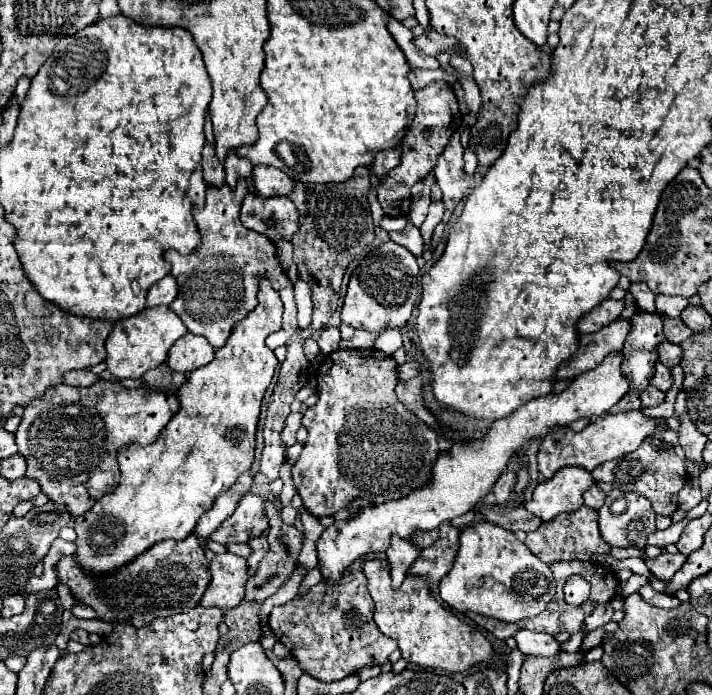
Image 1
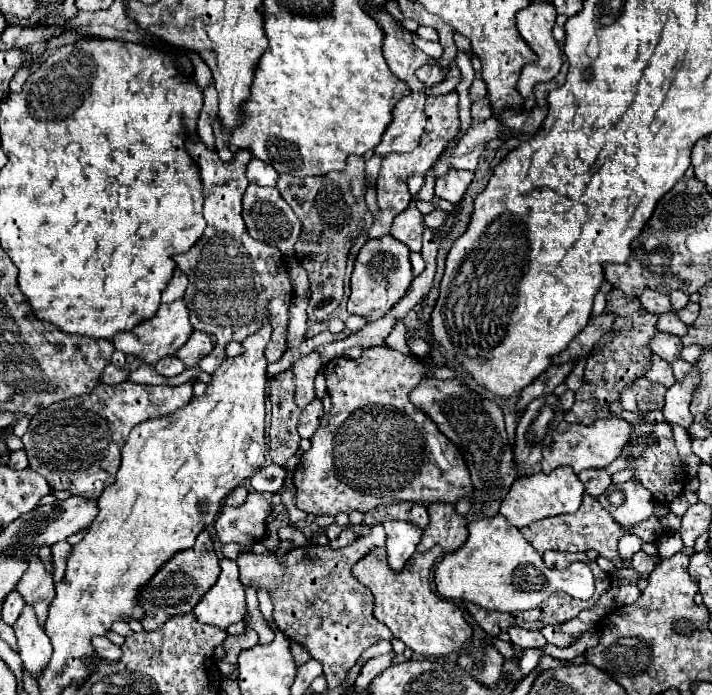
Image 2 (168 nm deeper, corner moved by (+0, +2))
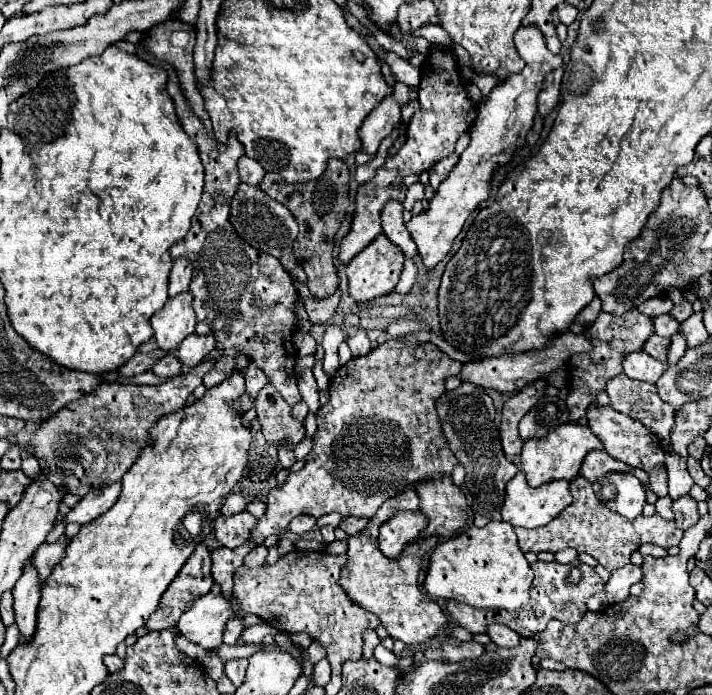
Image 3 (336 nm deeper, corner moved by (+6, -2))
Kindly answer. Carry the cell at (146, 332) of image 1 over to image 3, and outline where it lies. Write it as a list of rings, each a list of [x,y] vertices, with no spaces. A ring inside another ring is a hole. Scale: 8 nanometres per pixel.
[[[183,292],[181,296],[169,298],[165,306],[153,314],[153,340],[165,352],[173,352],[181,340],[195,332],[195,312],[191,308],[191,294]]]

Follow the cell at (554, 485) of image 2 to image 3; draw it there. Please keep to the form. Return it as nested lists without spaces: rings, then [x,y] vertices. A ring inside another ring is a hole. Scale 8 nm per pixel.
[[[519,470],[507,484],[507,496],[501,506],[501,516],[511,526],[537,528],[537,526],[549,524],[555,516],[559,516],[571,504],[571,500],[573,498],[571,498],[571,490],[569,490],[569,480],[551,480],[547,484],[533,488],[533,486],[529,486],[527,476]]]

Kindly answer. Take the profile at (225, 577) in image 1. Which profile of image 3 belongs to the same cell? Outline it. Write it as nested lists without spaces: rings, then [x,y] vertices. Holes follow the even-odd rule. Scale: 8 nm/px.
[[[213,584],[209,594],[197,600],[197,604],[181,616],[177,628],[187,640],[209,650],[223,644],[223,632],[229,618],[233,618],[231,600],[221,594],[219,584]]]

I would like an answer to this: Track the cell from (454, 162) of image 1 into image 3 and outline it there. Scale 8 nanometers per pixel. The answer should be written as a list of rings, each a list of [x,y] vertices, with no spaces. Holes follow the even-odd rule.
[[[451,154],[449,158],[443,158],[441,162],[437,162],[431,170],[429,170],[429,176],[431,176],[431,188],[437,192],[439,190],[439,184],[447,178],[447,174],[453,170],[453,166],[457,164],[457,160],[459,160],[459,154]]]

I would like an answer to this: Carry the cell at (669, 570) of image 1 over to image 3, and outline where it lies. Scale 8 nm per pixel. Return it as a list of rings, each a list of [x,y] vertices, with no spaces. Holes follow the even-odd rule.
[[[625,564],[617,570],[611,572],[611,580],[605,584],[607,590],[607,602],[609,604],[617,604],[621,600],[625,600],[629,596],[629,588],[635,582],[643,580],[643,568],[637,564]]]

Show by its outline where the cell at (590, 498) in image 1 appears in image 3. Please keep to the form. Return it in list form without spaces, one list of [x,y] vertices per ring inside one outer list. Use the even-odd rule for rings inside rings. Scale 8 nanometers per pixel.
[[[589,452],[589,456],[585,456],[583,460],[579,476],[593,482],[599,480],[601,476],[607,476],[609,472],[635,472],[635,468],[629,468],[619,460],[613,460],[607,452]]]

